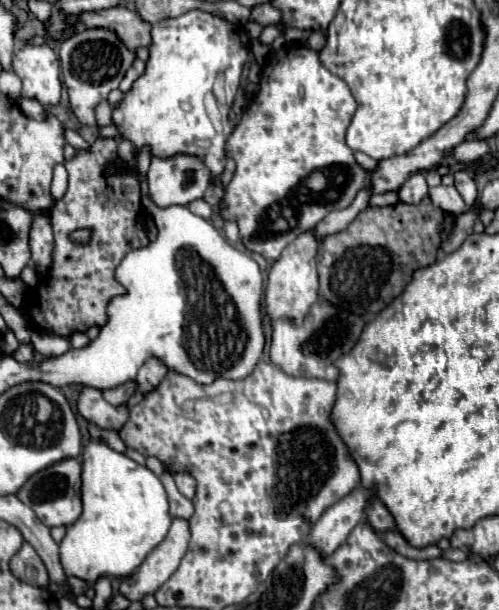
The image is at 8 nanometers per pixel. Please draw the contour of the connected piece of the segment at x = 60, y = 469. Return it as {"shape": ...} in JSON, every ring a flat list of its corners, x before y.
{"shape":[[64,459,36,475,32,475,24,487,16,493,16,497,26,503,36,517,46,525,46,527,60,527,60,525,72,525,80,513,82,513,82,503,80,503,80,461,78,459]]}

